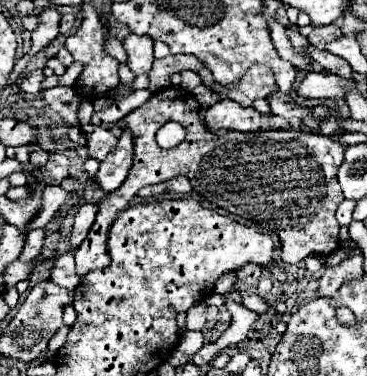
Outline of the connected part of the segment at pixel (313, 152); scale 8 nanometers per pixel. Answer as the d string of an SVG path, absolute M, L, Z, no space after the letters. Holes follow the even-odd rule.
M177 86L155 92L151 100L129 112L117 126L127 128L133 134L133 166L123 186L99 202L95 224L91 226L87 240L75 250L79 276L111 264L107 254L107 234L111 222L115 222L115 214L125 210L143 186L159 184L175 176L187 176L193 190L217 208L225 208L235 216L275 232L281 240L281 260L287 264L297 264L309 254L327 256L339 248L335 210L343 202L337 182L337 170L343 162L343 146L337 140L317 132L297 130L257 130L251 134L209 132L199 118L199 104L193 94ZM169 120L179 122L187 130L187 136L179 146L161 150L155 142L155 134Z

